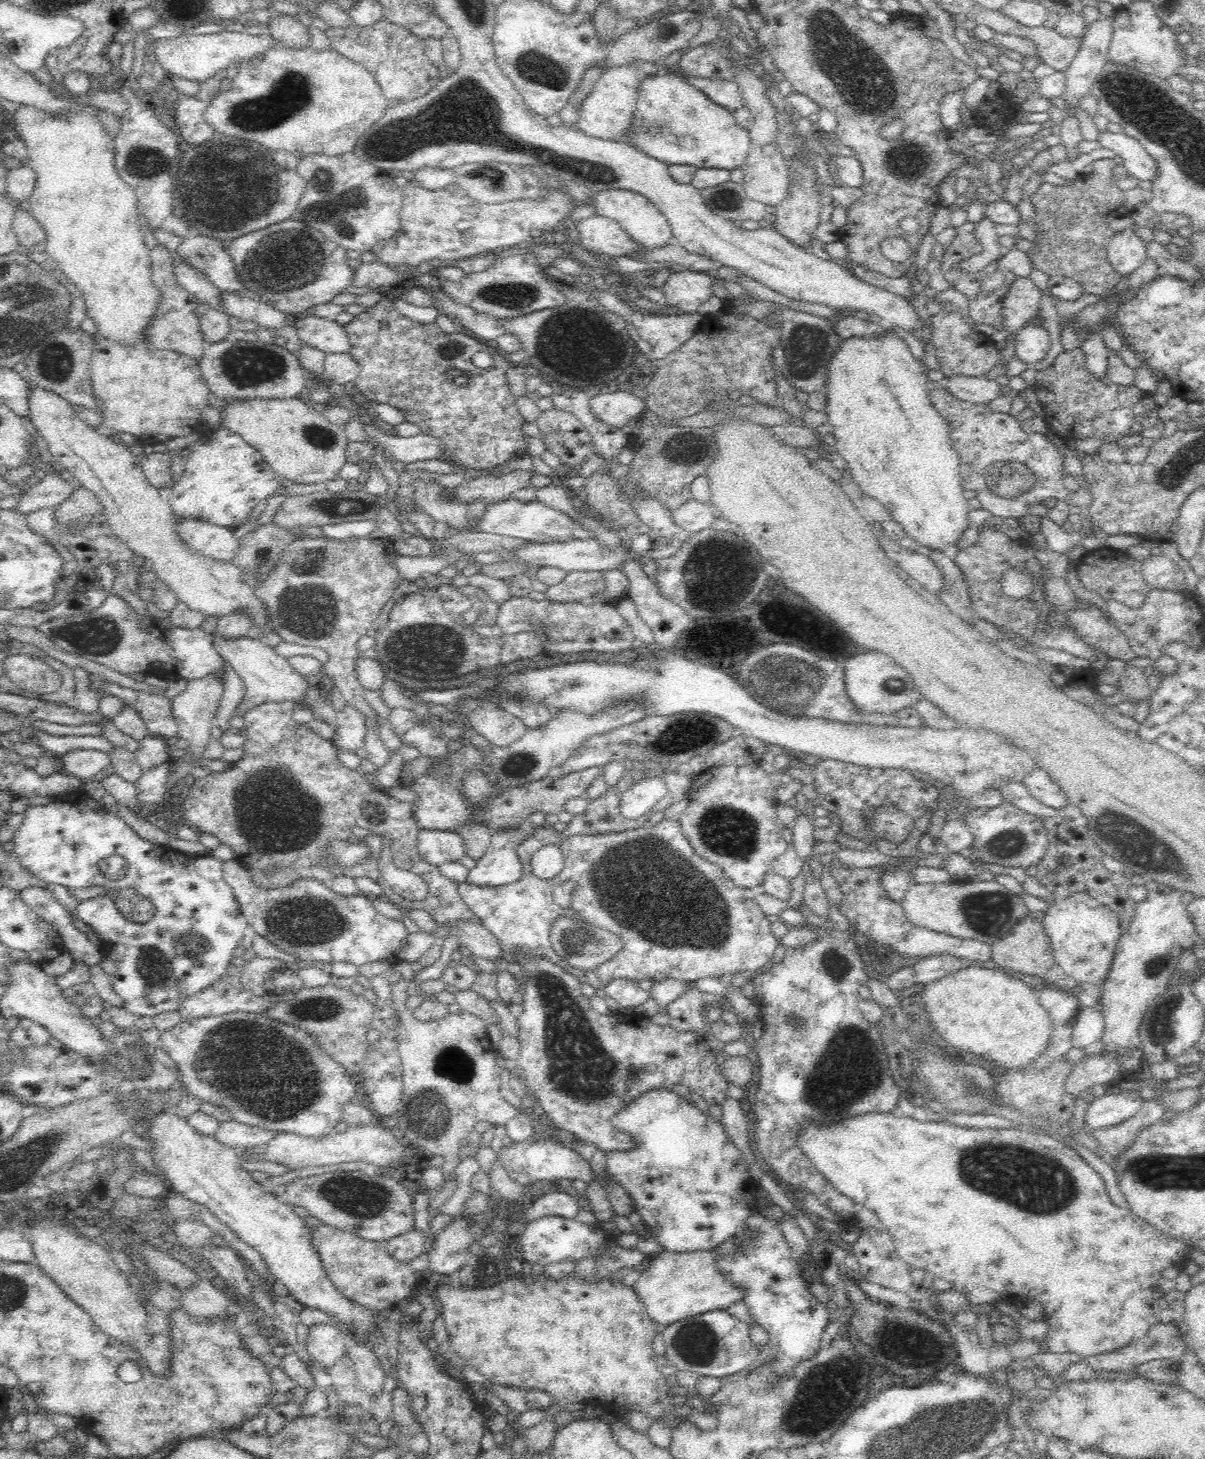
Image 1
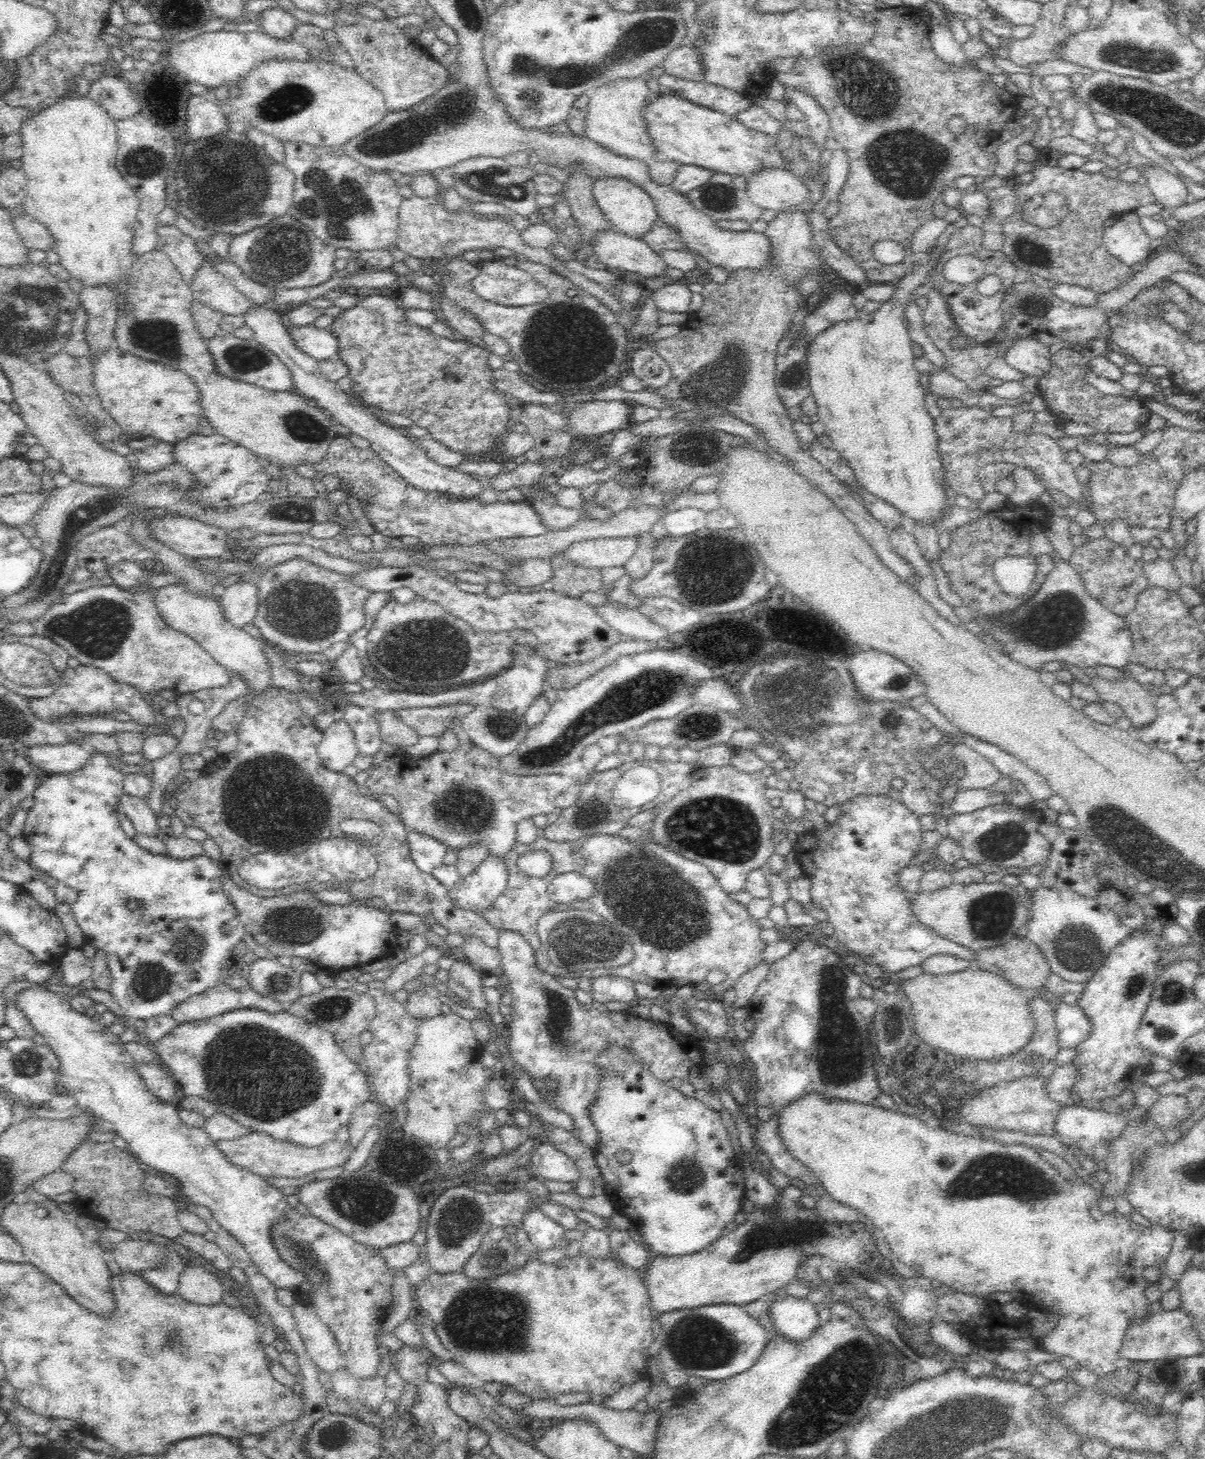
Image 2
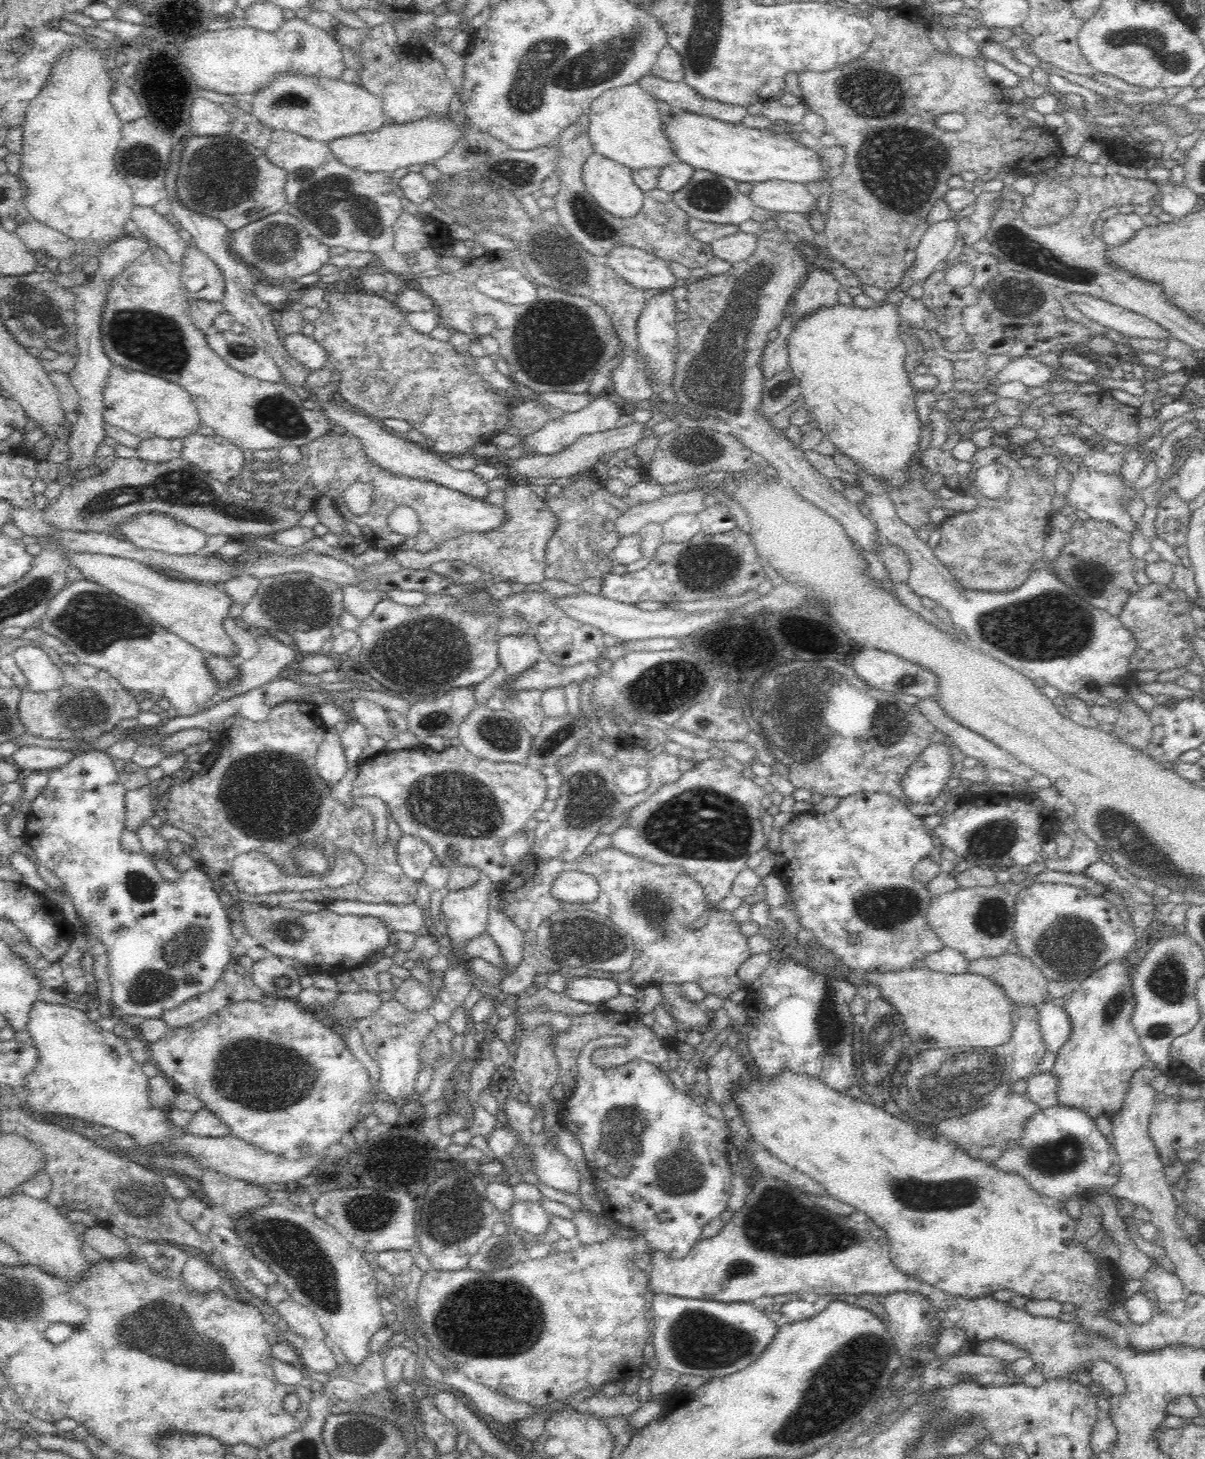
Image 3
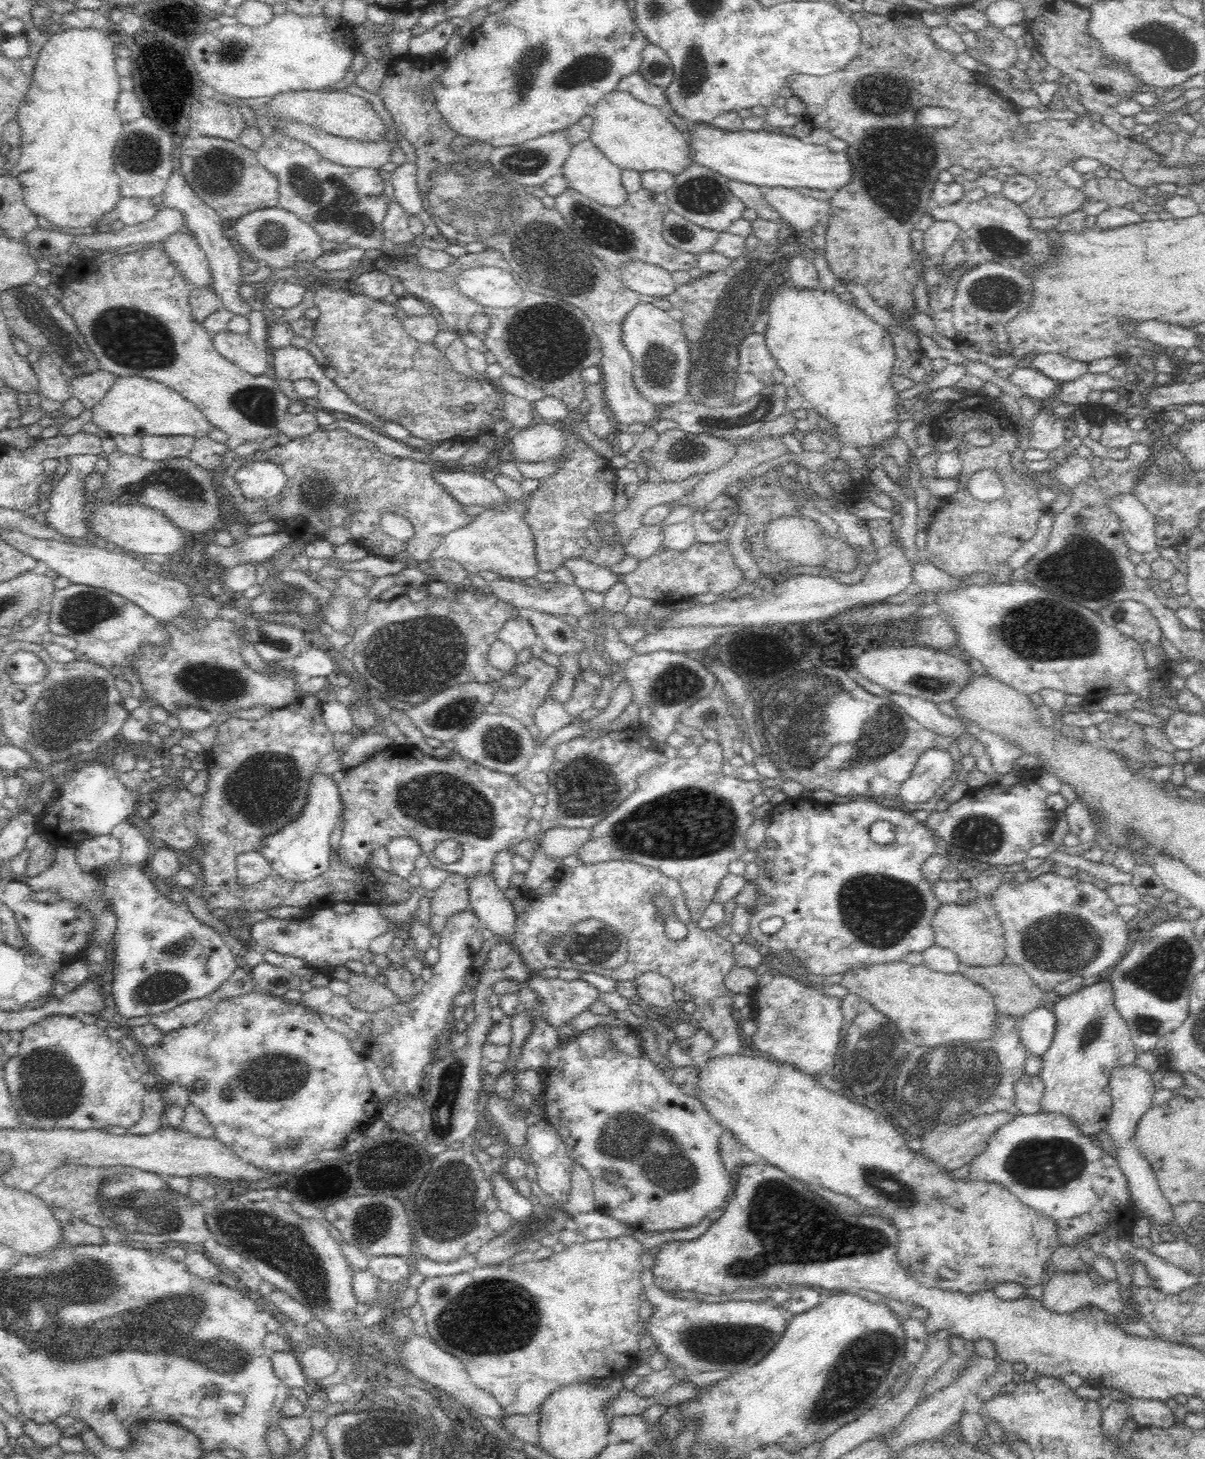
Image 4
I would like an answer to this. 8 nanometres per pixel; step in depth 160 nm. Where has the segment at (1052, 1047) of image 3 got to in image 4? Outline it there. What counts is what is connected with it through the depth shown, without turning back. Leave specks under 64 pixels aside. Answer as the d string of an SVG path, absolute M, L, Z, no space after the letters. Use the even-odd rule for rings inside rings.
M1050 1002L1021 1017L1019 1022L1022 1044L1031 1056L1042 1056L1053 1043L1056 1015Z

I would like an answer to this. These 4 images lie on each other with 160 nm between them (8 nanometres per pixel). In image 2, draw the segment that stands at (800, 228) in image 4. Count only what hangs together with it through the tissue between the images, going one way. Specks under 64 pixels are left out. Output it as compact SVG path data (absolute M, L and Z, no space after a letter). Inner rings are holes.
M766 166L746 176L746 194L753 204L776 213L802 205L808 199L808 185L786 167Z

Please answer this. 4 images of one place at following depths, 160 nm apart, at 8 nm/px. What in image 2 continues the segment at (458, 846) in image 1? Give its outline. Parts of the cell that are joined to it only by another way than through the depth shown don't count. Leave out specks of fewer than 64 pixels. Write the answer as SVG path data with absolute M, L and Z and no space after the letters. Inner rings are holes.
M416 832L408 833L408 847L412 860L422 872L432 872L444 864L444 857L453 851L450 847L432 839L426 834Z

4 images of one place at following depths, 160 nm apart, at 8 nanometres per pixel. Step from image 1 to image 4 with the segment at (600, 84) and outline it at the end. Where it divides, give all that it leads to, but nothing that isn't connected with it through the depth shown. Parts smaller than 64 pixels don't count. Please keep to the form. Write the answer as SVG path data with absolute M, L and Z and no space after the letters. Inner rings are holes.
M616 90L598 101L591 112L593 125L589 136L602 154L623 171L666 170L680 174L690 160L686 135L668 120L670 107L660 108L642 102L629 92Z

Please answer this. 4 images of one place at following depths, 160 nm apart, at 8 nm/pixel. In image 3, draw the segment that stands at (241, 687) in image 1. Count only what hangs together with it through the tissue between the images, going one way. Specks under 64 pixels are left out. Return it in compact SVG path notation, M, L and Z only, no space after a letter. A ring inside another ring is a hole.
M72 581L67 584L52 598L37 627L46 634L60 639L69 652L76 654L78 662L105 670L120 682L126 691L139 697L145 693L149 693L155 699L166 697L170 701L170 708L175 710L179 717L202 711L222 687L208 668L207 657L203 651L154 622L140 605L92 581Z

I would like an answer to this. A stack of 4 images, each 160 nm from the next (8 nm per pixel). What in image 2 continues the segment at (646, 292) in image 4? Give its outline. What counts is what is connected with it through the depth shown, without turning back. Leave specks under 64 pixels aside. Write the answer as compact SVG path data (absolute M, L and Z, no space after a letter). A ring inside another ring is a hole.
M607 228L597 233L588 245L598 261L618 274L631 272L646 278L666 276L667 265L644 240Z

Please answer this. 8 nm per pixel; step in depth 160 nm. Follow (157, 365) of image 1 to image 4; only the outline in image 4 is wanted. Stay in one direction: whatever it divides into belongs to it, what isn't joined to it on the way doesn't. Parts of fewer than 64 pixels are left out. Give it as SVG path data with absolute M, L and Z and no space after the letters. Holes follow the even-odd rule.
M117 376L92 413L93 423L109 435L136 435L141 439L149 436L202 438L209 436L213 429L200 409L182 394L164 383L140 376Z

